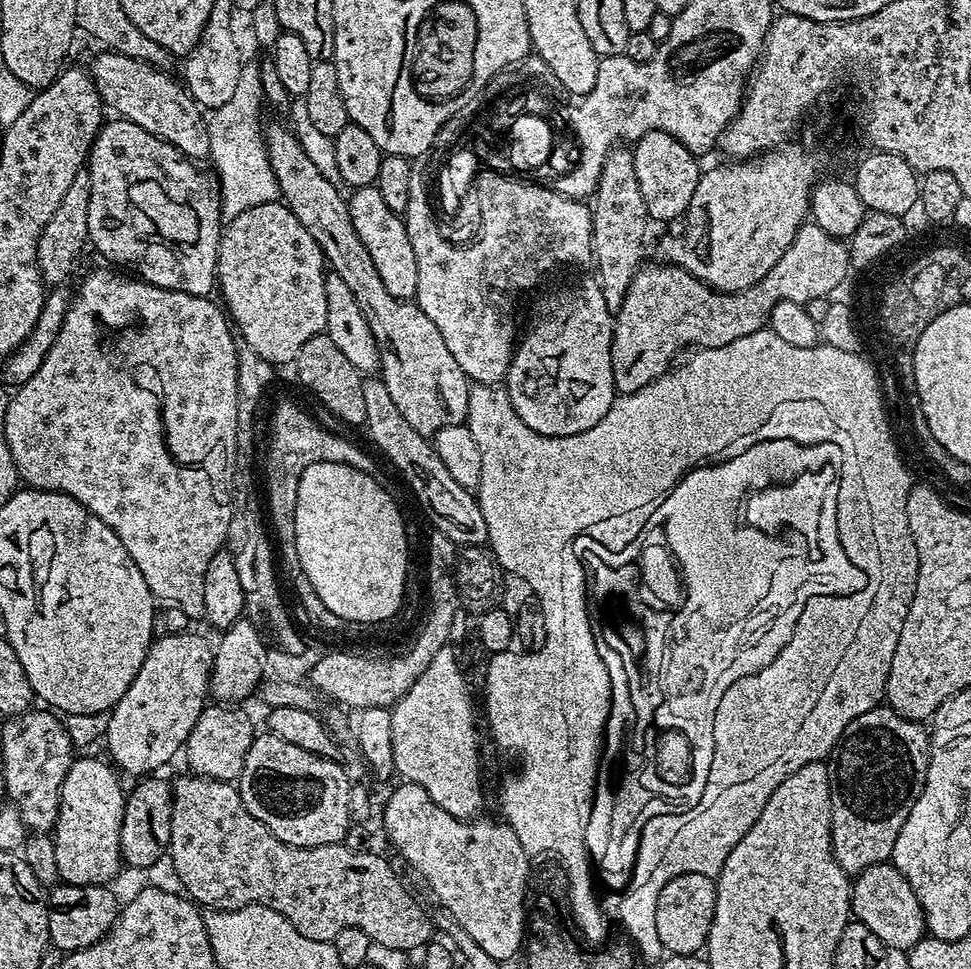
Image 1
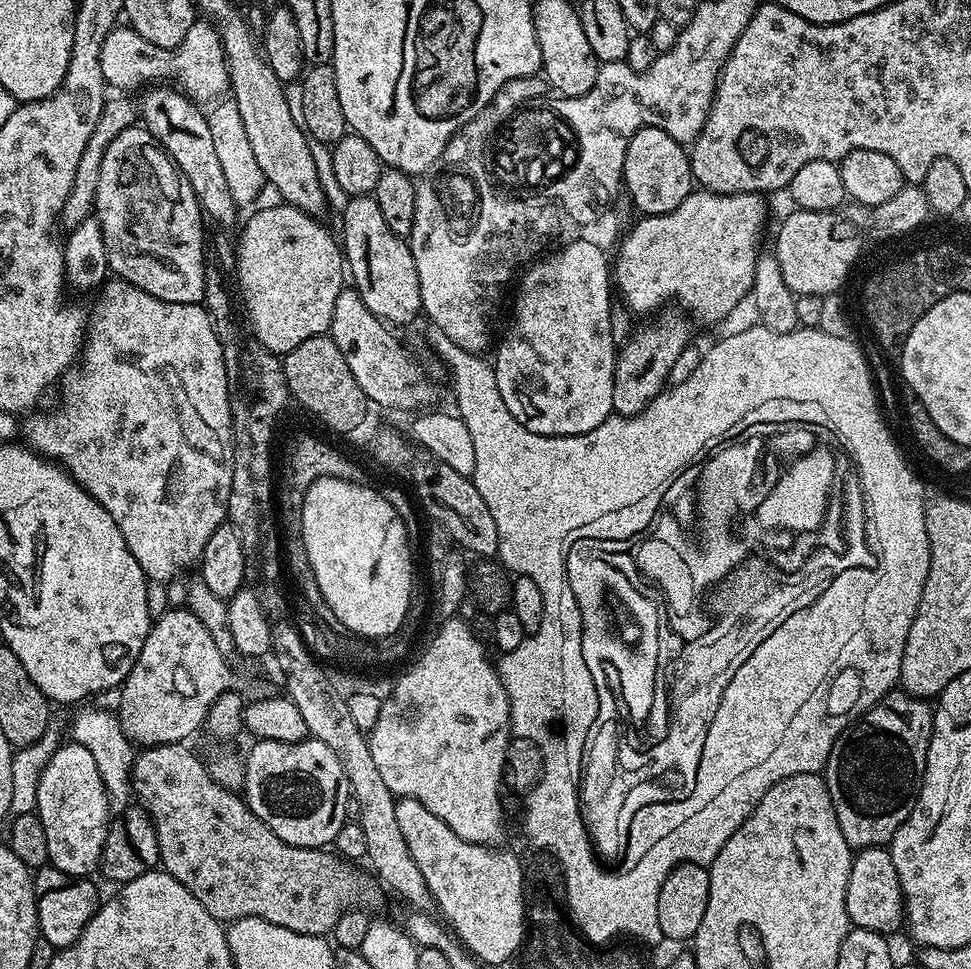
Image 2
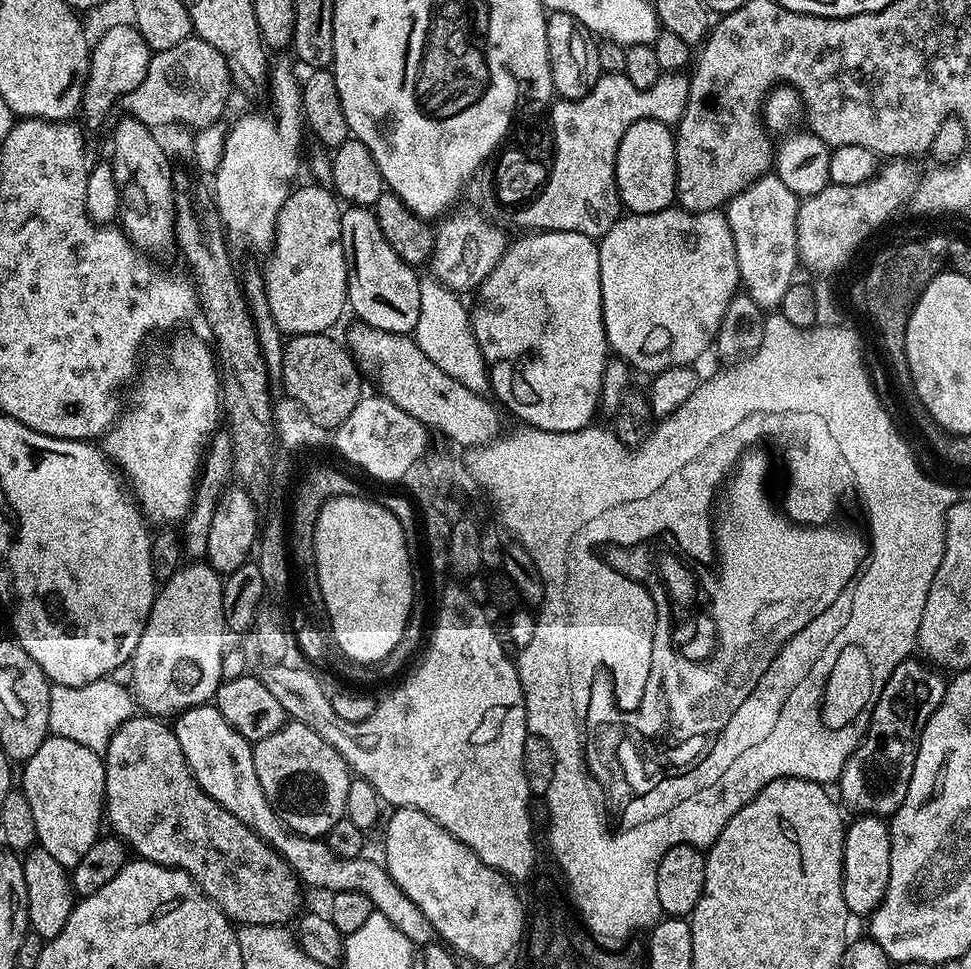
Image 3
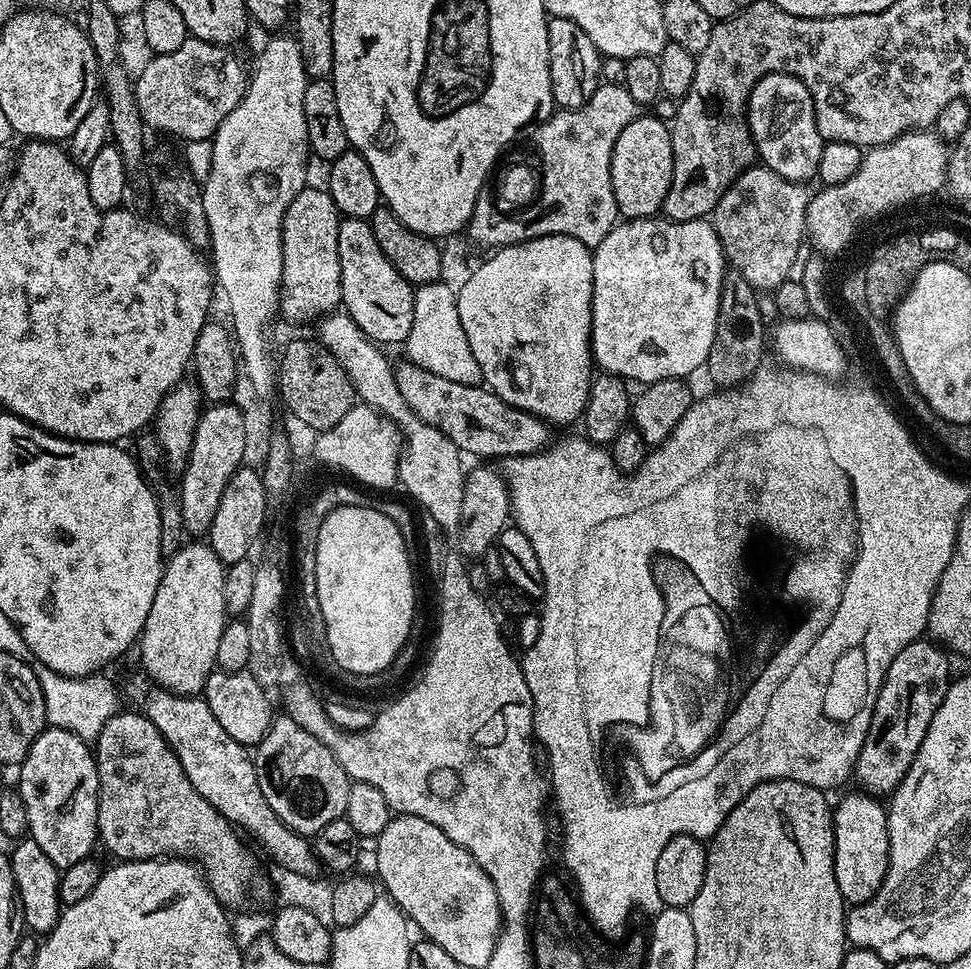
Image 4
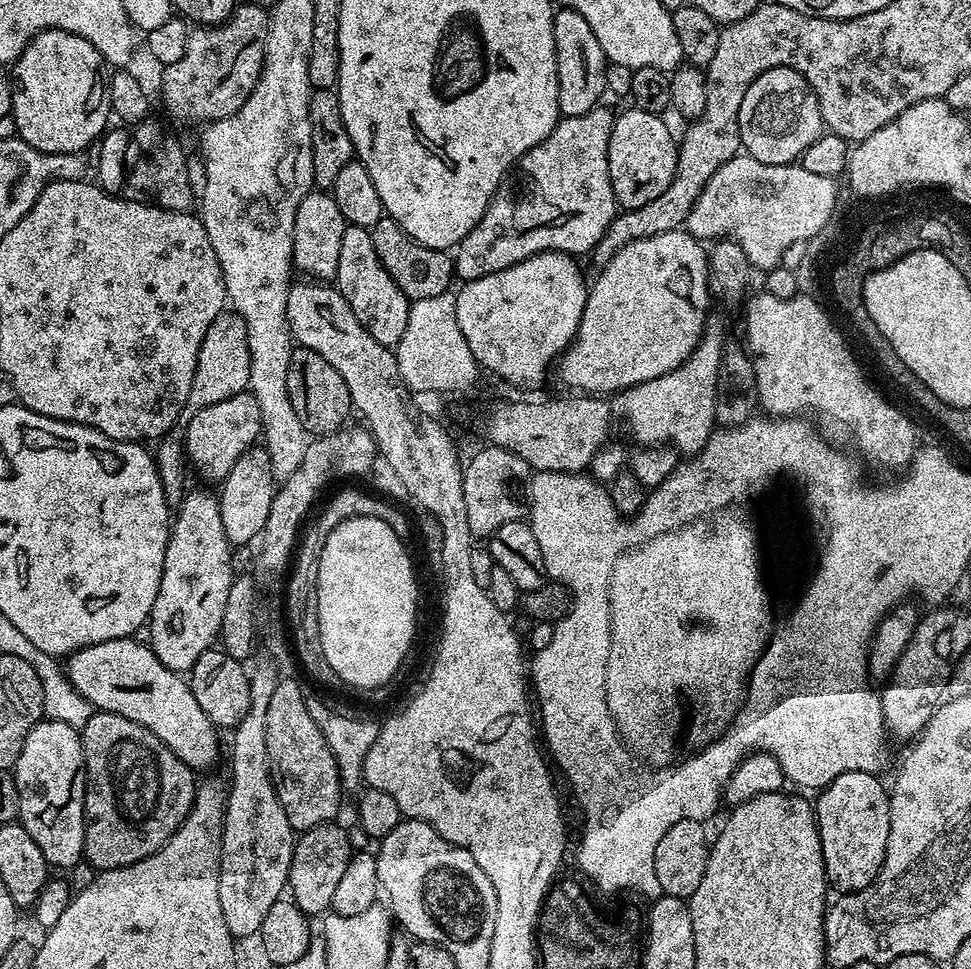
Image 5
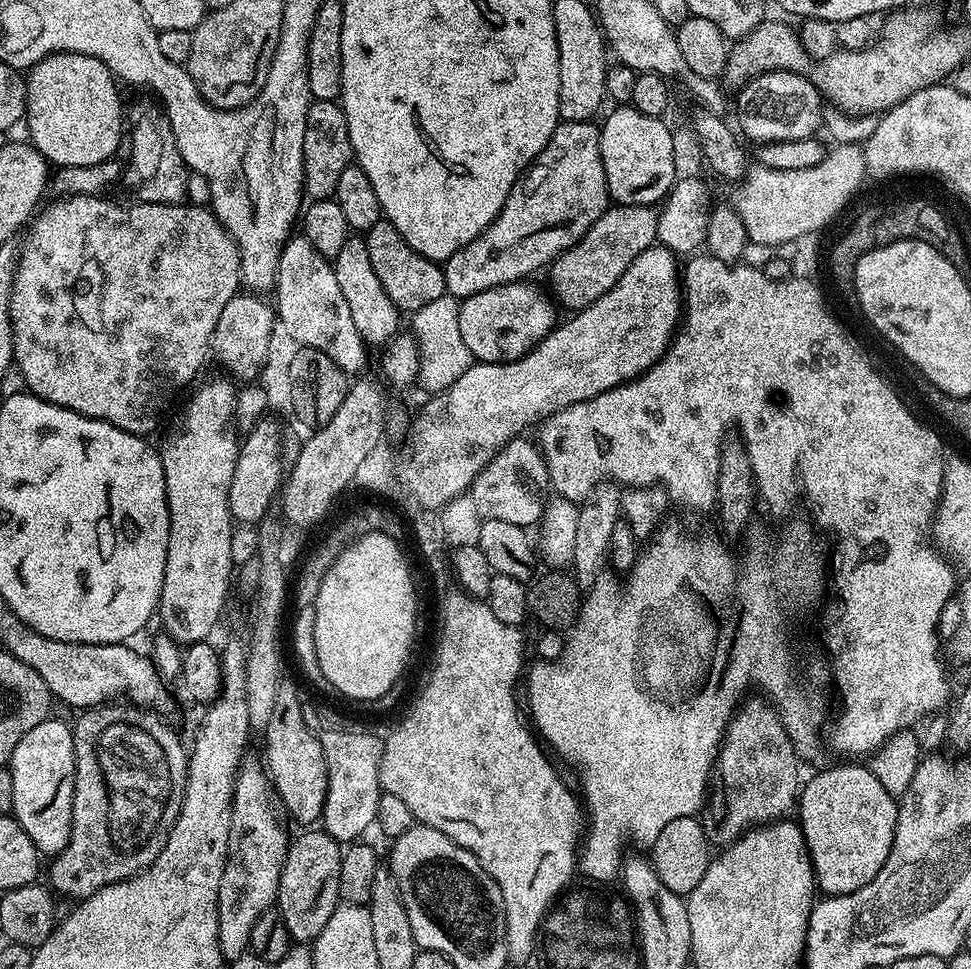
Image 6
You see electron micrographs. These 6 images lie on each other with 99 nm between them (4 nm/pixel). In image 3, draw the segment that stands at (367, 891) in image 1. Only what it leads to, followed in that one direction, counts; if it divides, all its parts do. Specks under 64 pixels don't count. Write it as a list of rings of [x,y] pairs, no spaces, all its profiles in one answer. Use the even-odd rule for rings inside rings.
[[[136,714],[131,719],[125,721],[123,726],[117,731],[109,744],[108,751],[103,754],[104,761],[104,803],[106,805],[106,820],[112,823],[111,831],[117,837],[126,841],[133,853],[136,852],[141,861],[149,864],[160,864],[164,868],[174,868],[178,872],[185,872],[196,887],[228,917],[229,921],[237,925],[245,924],[270,924],[273,926],[284,926],[288,919],[296,912],[296,899],[300,896],[301,881],[298,879],[293,867],[276,851],[272,845],[266,843],[260,835],[250,826],[246,826],[230,810],[226,810],[214,798],[210,798],[198,786],[198,782],[192,777],[192,770],[186,762],[186,754],[182,754],[182,746],[178,746],[178,738],[171,727],[166,728],[165,723],[154,718],[147,718],[145,715]]]

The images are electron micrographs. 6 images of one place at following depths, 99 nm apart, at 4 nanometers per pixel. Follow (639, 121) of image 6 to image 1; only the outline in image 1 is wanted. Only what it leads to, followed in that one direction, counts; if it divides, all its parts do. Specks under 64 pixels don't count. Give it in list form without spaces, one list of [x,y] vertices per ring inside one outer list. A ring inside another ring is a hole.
[[[647,132],[641,140],[635,141],[632,148],[634,158],[634,174],[638,174],[638,186],[642,190],[642,199],[646,202],[646,210],[653,221],[679,221],[684,211],[690,206],[690,198],[694,198],[694,190],[700,181],[702,165],[697,157],[678,138],[665,132]]]

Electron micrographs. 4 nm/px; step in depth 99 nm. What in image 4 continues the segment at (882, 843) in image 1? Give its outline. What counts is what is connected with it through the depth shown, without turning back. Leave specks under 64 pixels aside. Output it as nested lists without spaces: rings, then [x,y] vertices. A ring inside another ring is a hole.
[[[921,638],[910,642],[910,646],[890,662],[890,670],[884,675],[884,684],[876,696],[866,742],[854,769],[854,780],[868,795],[891,797],[910,770],[922,746],[922,738],[926,738],[926,730],[948,689],[948,659],[949,653],[941,645]]]

